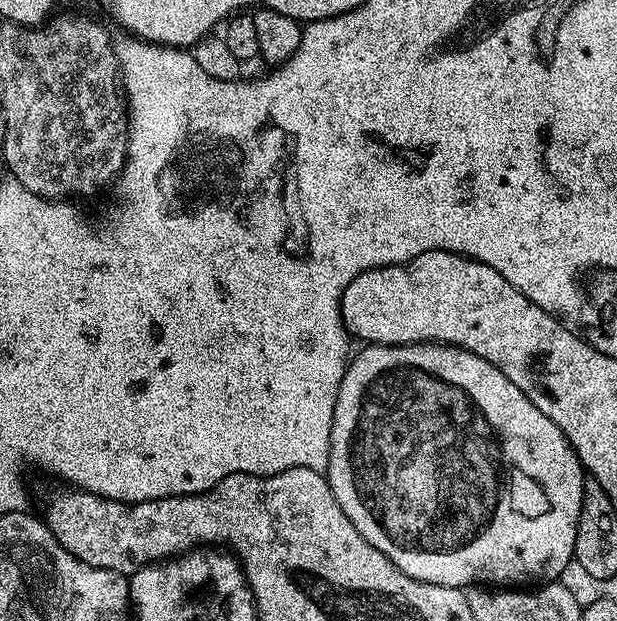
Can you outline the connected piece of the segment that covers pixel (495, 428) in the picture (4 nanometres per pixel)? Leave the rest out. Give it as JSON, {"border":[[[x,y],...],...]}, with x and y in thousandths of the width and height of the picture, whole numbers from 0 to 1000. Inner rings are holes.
{"border":[[[684,552],[679,556],[601,556],[593,554],[585,570],[574,573],[571,580],[561,586],[559,602],[556,604],[556,617],[549,623],[549,636],[543,643],[543,655],[540,659],[541,680],[553,681],[559,678],[559,684],[566,691],[572,691],[572,768],[553,768],[553,755],[546,746],[535,747],[530,757],[533,770],[533,783],[536,791],[546,800],[546,808],[556,816],[556,823],[569,842],[575,842],[575,852],[582,855],[595,874],[601,874],[601,881],[608,881],[608,887],[621,887],[621,894],[627,894],[627,900],[634,900],[634,907],[640,907],[640,913],[647,913],[647,919],[653,919],[653,926],[666,926],[666,932],[679,932],[686,939],[705,939],[707,942],[723,942],[733,948],[747,948],[749,945],[767,945],[776,942],[797,942],[818,945],[857,945],[862,942],[885,940],[888,936],[908,931],[912,913],[919,913],[919,907],[929,902],[929,882],[932,881],[932,862],[935,860],[935,837],[938,836],[938,823],[945,810],[945,791],[948,789],[948,776],[951,773],[951,757],[943,749],[940,738],[927,720],[927,713],[912,700],[912,694],[906,688],[900,688],[900,681],[893,681],[893,675],[887,675],[887,668],[880,668],[867,649],[861,649],[854,643],[854,636],[848,630],[841,630],[841,623],[835,623],[835,617],[828,617],[822,610],[822,604],[815,604],[815,597],[809,597],[796,585],[784,581],[776,572],[770,572],[755,562],[742,562],[737,556],[712,556],[707,552]],[[903,791],[916,791],[916,800],[909,800],[909,820],[916,820],[916,826],[896,826],[896,820],[903,820]],[[851,826],[896,826],[896,839],[903,839],[903,852],[896,852],[896,865],[903,865],[903,878],[870,878],[867,892],[857,890],[857,878],[844,878],[844,871],[857,871],[857,865],[844,865],[844,852],[831,852],[831,845],[844,845],[844,833],[851,833]],[[877,907],[877,923],[865,923],[867,911]]]}

